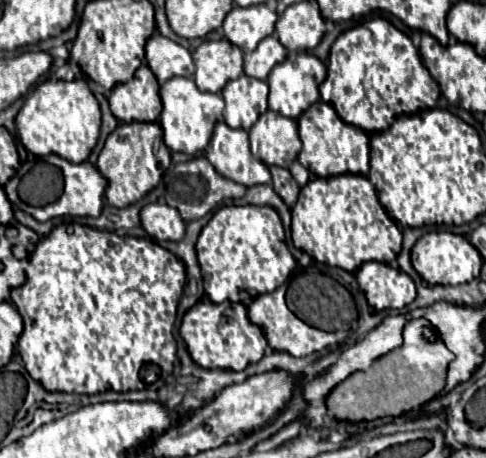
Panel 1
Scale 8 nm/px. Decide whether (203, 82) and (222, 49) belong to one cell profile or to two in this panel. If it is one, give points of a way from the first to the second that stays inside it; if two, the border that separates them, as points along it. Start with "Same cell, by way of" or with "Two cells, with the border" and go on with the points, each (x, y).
Same cell, by way of (200, 69), (207, 64)

